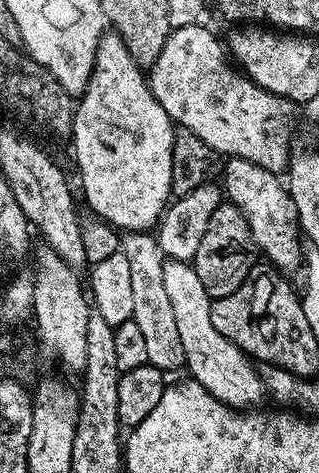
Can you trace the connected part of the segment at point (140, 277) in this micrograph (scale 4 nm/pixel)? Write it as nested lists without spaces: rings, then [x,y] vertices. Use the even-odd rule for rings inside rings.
[[[132,233],[123,236],[120,251],[128,259],[131,270],[132,317],[143,333],[147,345],[148,363],[163,373],[176,371],[185,366],[184,349],[181,346],[180,334],[177,333],[176,319],[173,317],[172,303],[165,293],[163,267],[166,259],[159,249],[157,238],[150,233]]]

